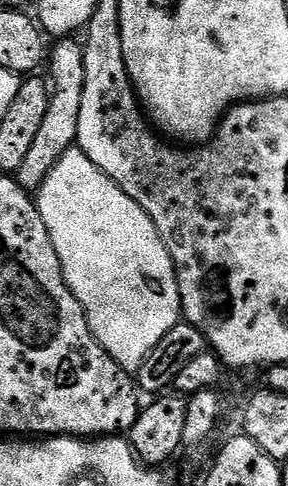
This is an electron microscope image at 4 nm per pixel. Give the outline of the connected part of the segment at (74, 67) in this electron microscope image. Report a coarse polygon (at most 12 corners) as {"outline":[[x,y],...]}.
{"outline":[[84,46],[49,47],[50,103],[16,180],[36,192],[78,141]]}

